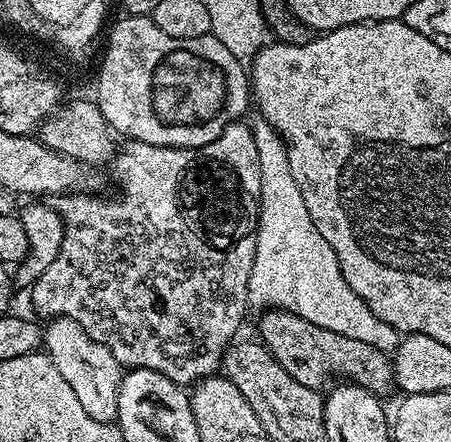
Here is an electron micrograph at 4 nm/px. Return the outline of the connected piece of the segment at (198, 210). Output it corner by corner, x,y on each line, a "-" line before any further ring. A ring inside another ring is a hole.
241,120
231,123
222,129
221,135
214,142
194,150
156,146
153,142
126,141
126,146
116,151
111,162
111,166
117,169
117,186
121,189
118,198
96,198
99,196
93,192
74,192
68,196
58,197
55,209
65,224
63,244
59,248
59,256
51,260
51,268
47,268
47,272
43,272
43,276
39,276
31,287
33,306
45,320
75,320
93,340
99,340
99,344
106,346
111,356
115,356
115,360
123,368
153,369
184,388
192,387
202,378
214,377
225,362
225,351
238,337
237,329
245,318
245,306
250,305
249,281
257,243
261,173
259,152
255,148
253,135
254,127
244,126
243,123

